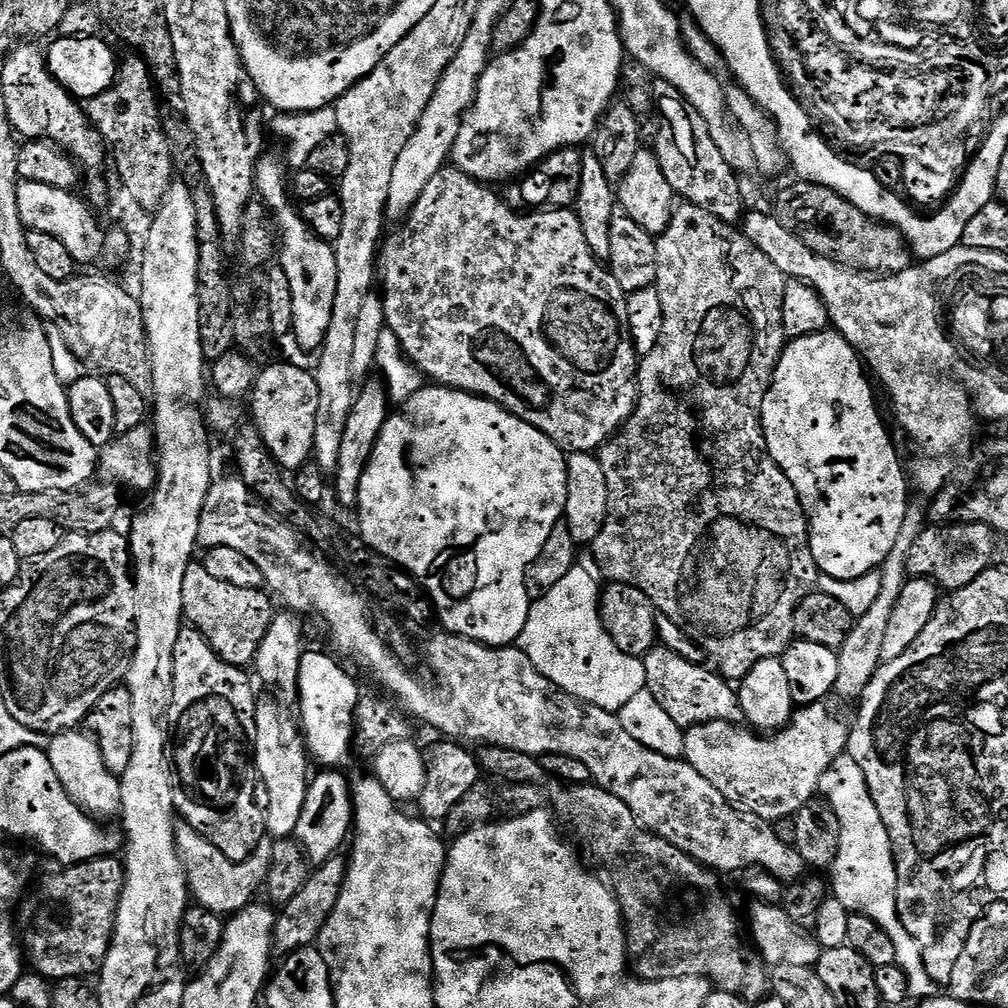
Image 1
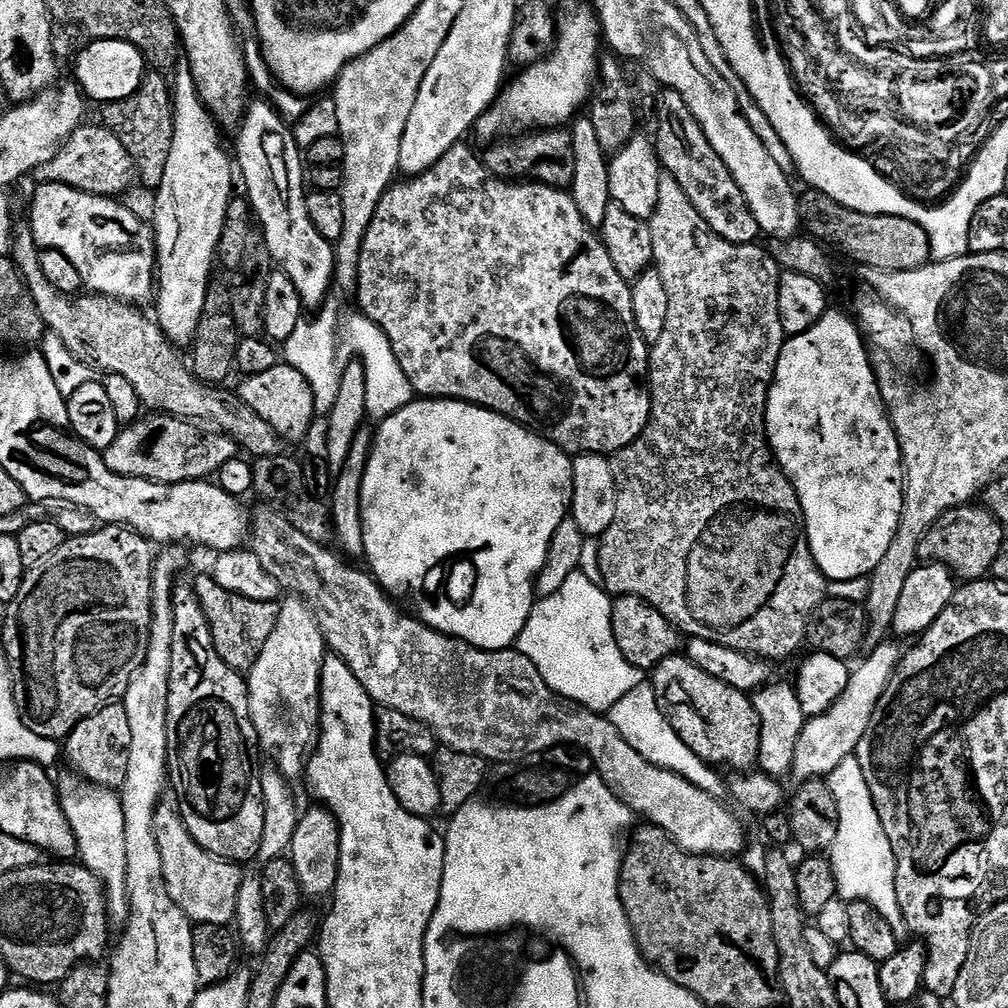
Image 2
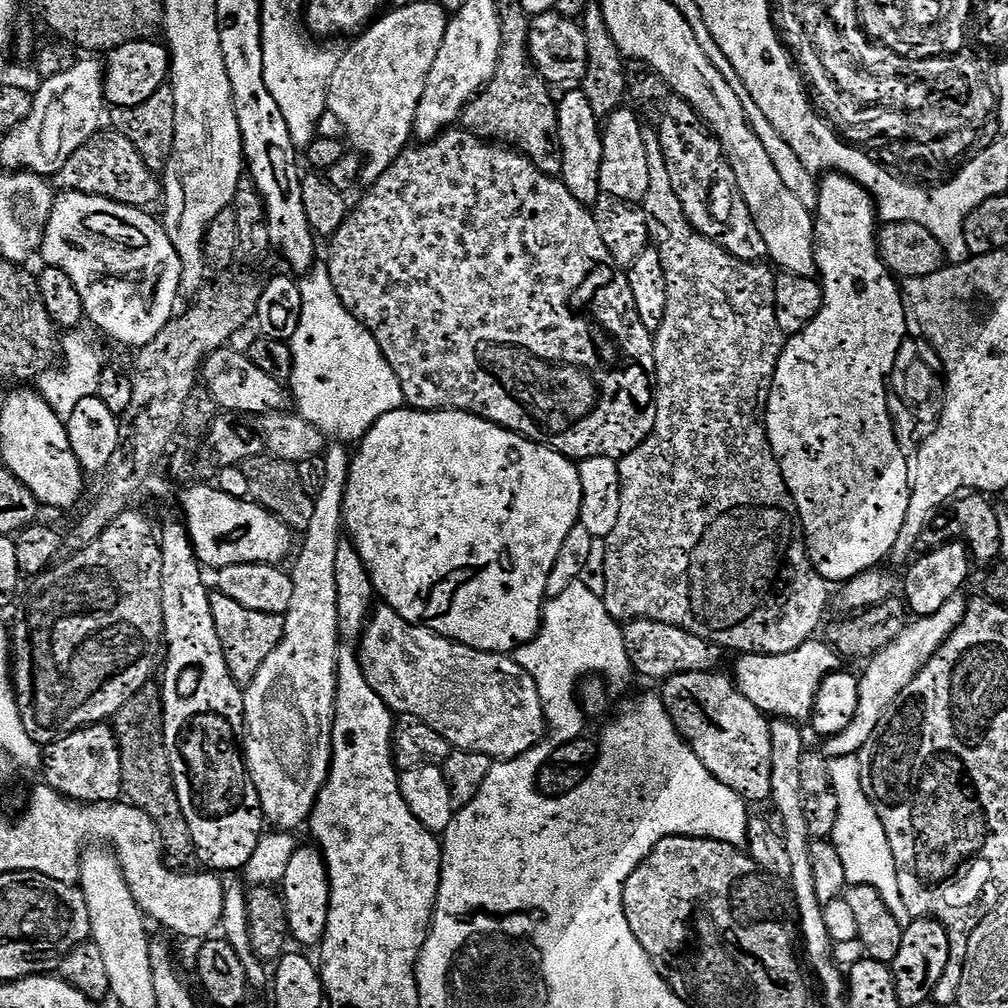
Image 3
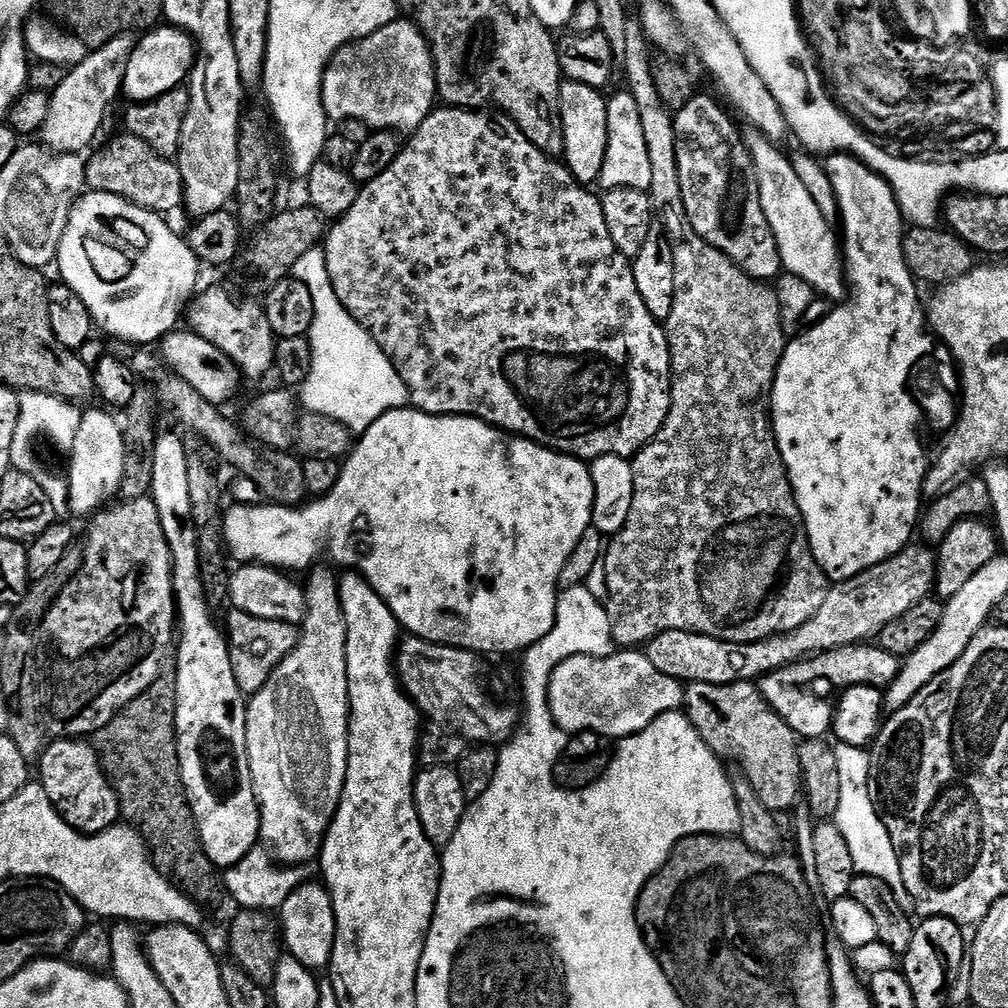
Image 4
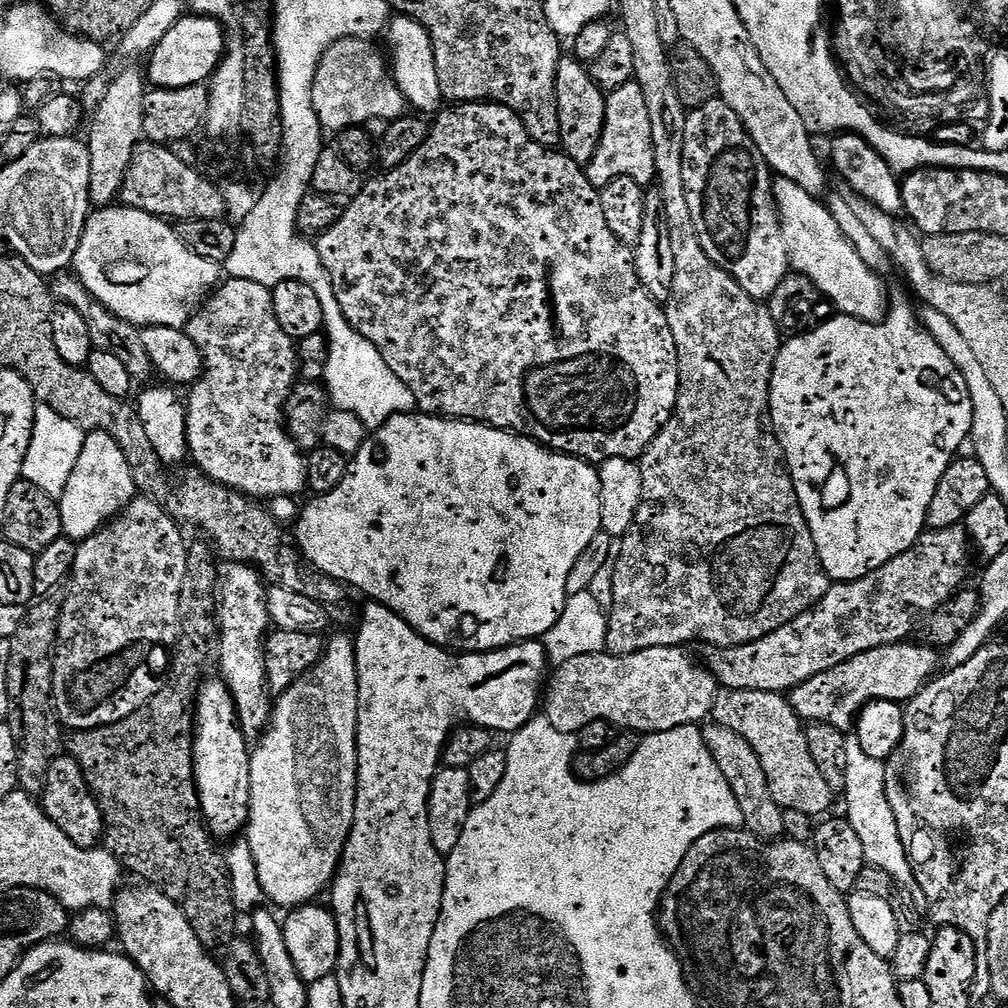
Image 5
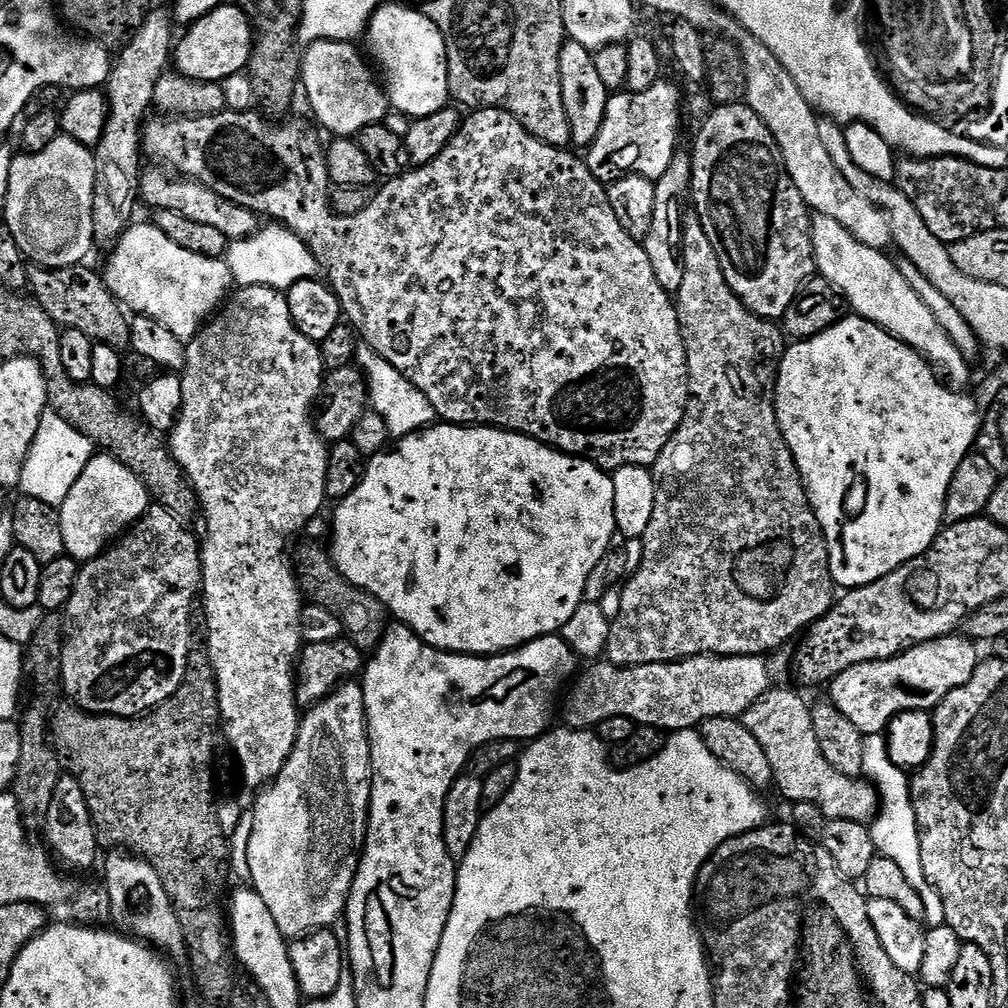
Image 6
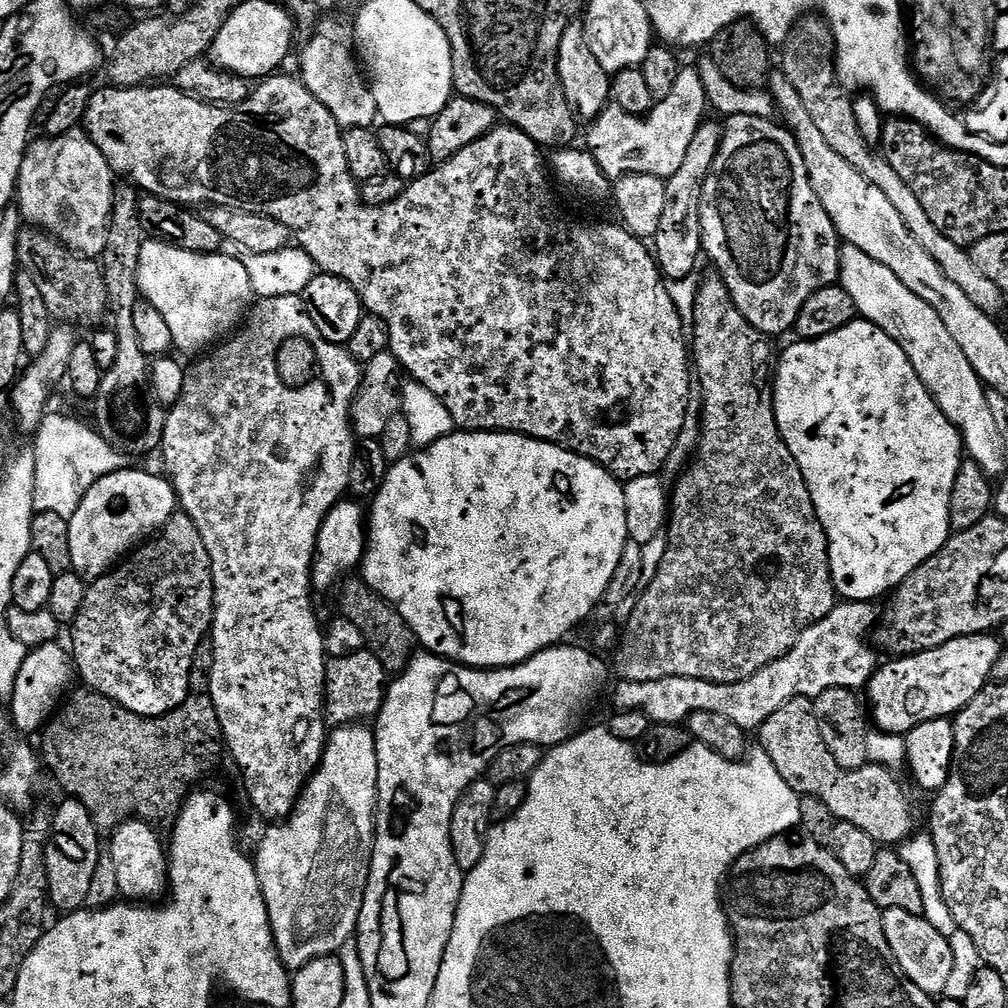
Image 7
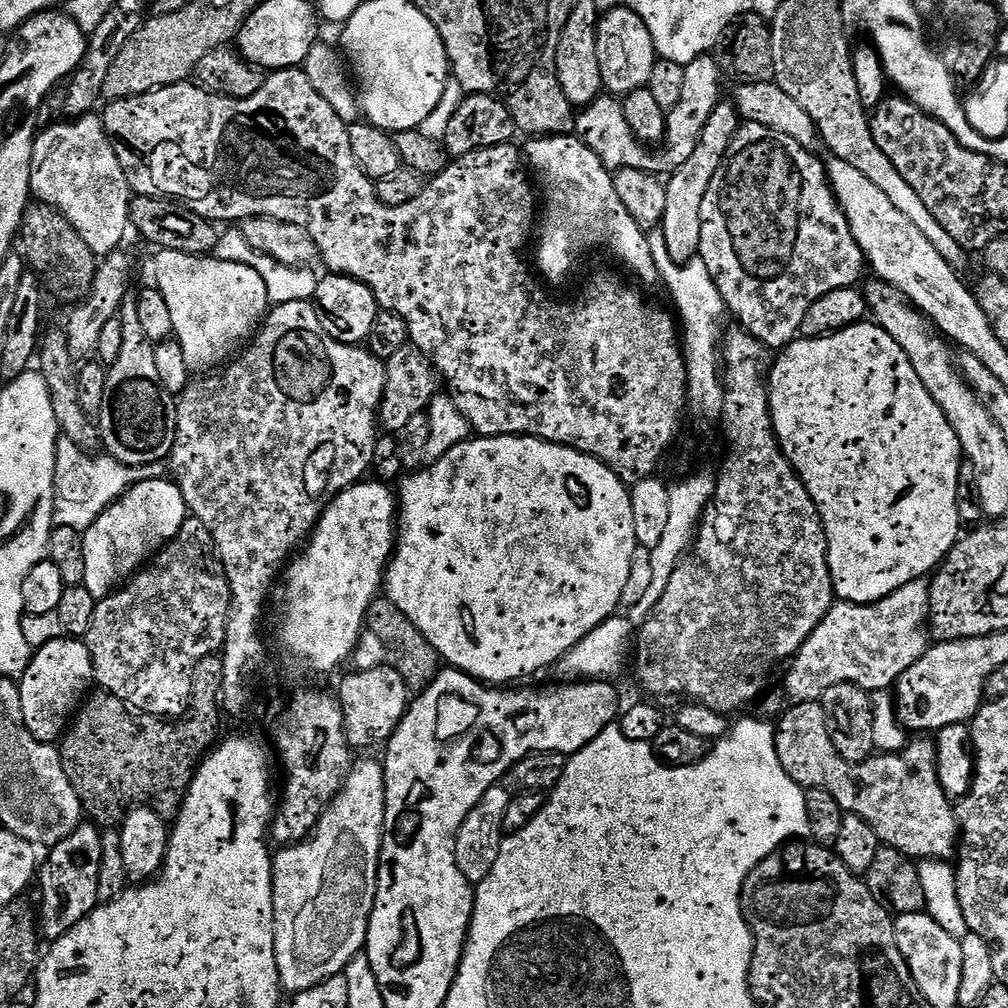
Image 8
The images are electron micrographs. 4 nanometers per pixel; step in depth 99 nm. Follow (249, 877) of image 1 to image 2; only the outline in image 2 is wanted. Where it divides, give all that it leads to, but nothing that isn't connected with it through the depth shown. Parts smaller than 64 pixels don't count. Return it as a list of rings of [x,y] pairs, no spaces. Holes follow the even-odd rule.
[[[161,802],[156,807],[154,838],[158,842],[158,854],[162,854],[162,874],[172,901],[196,924],[231,925],[236,919],[236,899],[244,878],[241,865],[198,846],[175,803]]]

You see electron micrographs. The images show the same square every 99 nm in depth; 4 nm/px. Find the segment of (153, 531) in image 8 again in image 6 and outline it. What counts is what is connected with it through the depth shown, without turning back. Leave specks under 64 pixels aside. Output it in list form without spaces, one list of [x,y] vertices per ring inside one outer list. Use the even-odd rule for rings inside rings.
[[[109,453],[93,455],[58,508],[63,551],[67,557],[82,564],[93,560],[108,543],[140,520],[151,502],[148,489],[132,469]]]

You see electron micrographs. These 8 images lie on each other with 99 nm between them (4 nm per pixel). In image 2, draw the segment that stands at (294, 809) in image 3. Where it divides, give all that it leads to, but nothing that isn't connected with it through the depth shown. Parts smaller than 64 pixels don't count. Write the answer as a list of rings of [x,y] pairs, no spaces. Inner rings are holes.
[[[292,599],[296,600],[286,602],[284,600],[280,604],[280,617],[274,628],[274,634],[270,634],[262,654],[254,662],[254,666],[246,676],[249,712],[252,715],[253,724],[257,728],[260,748],[265,753],[268,751],[276,759],[275,767],[288,778],[293,778],[292,776],[303,777],[305,775],[308,762],[317,746],[317,740],[320,739],[320,679],[322,678],[323,664],[326,659],[324,629],[317,613],[303,599]]]

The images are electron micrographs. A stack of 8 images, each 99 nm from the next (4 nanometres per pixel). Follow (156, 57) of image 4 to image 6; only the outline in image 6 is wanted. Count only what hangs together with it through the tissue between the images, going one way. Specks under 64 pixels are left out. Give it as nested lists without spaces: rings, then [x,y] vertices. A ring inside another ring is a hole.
[[[221,4],[185,32],[172,54],[175,69],[182,75],[192,80],[221,83],[247,69],[252,50],[252,27],[246,11],[239,5]]]

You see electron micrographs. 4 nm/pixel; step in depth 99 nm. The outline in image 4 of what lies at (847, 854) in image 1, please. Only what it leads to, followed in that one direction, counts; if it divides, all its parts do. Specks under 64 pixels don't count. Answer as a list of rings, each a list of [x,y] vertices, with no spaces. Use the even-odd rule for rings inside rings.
[[[844,748],[839,751],[839,766],[851,779],[844,778],[840,781],[839,804],[834,823],[842,830],[850,846],[857,873],[882,878],[888,887],[894,888],[903,881],[899,849],[895,837],[889,832],[887,821],[880,815],[873,791],[871,794],[868,788],[870,760],[866,753],[868,752],[862,748]]]

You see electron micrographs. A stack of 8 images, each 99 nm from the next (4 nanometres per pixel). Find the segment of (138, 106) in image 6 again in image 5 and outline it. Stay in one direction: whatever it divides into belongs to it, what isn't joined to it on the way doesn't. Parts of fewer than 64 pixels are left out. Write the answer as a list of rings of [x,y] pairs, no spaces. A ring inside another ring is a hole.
[[[127,65],[115,79],[109,81],[102,102],[93,111],[94,120],[90,136],[86,138],[90,154],[89,201],[98,208],[111,207],[118,199],[125,181],[126,170],[133,160],[133,152],[143,141],[145,126],[145,98],[148,80],[145,71],[135,65]]]

